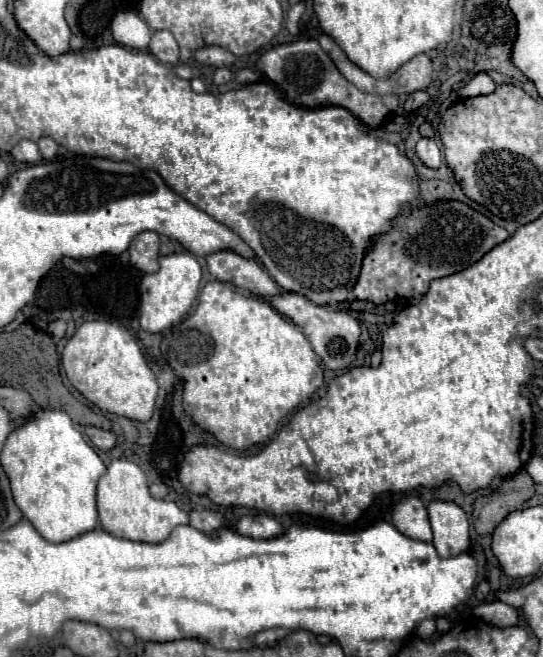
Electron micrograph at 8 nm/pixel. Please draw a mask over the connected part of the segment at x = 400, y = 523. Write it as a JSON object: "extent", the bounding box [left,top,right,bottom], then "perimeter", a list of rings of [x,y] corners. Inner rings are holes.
{"extent":[391,495,431,541],"perimeter":[[[415,495],[403,497],[393,509],[391,523],[407,537],[431,541],[431,525],[423,501]]]}

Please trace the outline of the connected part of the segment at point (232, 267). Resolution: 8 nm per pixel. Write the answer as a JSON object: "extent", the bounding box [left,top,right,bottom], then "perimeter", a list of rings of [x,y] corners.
{"extent":[207,249,281,299],"perimeter":[[[231,249],[211,253],[207,257],[207,267],[219,281],[229,281],[235,287],[249,289],[259,297],[267,299],[271,295],[281,293],[279,285],[269,277],[269,273],[255,259],[241,257]]]}

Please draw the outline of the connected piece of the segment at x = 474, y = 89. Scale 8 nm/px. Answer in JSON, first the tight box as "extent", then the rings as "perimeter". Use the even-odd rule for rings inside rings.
{"extent":[459,73,495,99],"perimeter":[[[477,73],[461,91],[459,97],[461,99],[469,99],[469,97],[479,97],[479,95],[489,95],[495,91],[495,81],[487,75],[487,73]]]}

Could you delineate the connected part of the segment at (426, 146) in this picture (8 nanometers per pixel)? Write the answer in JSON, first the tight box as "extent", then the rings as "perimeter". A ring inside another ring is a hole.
{"extent":[417,139,441,169],"perimeter":[[[419,139],[417,141],[417,155],[431,169],[437,169],[441,165],[441,151],[433,139]]]}

